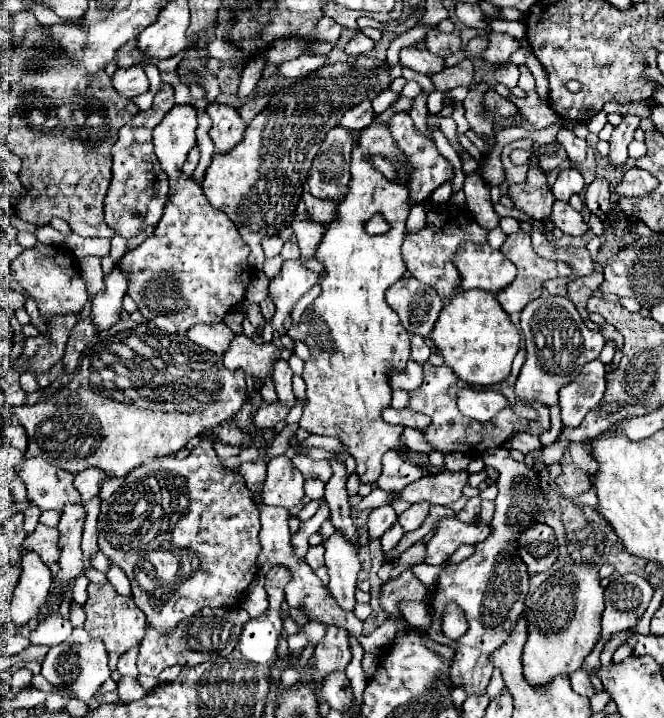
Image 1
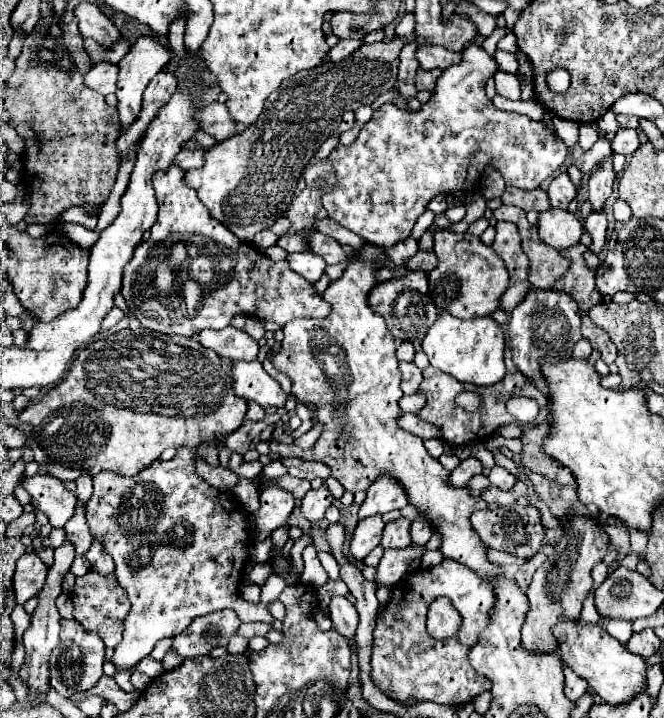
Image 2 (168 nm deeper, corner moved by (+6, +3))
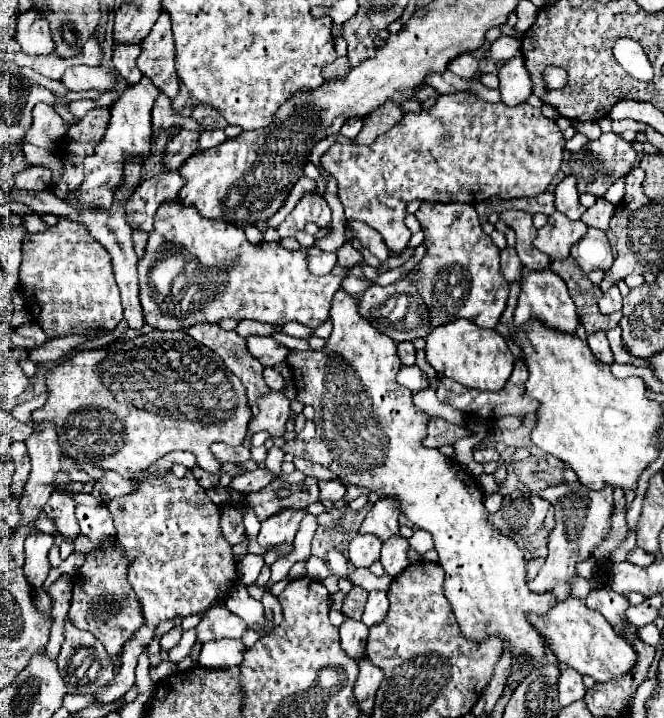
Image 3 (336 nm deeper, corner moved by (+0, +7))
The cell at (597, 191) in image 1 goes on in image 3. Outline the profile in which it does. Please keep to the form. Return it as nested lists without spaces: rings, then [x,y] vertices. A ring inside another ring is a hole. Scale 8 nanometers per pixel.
[[[589,227],[587,235],[577,245],[573,245],[571,255],[585,273],[589,273],[593,269],[607,271],[613,265],[613,253],[611,253],[607,235],[593,227]]]

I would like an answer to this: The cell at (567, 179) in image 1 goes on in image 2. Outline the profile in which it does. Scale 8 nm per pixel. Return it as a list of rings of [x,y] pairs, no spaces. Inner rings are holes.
[[[561,173],[559,177],[555,177],[555,179],[551,181],[547,193],[549,193],[549,203],[551,203],[551,207],[559,207],[559,209],[565,209],[565,211],[567,211],[569,203],[571,203],[571,201],[575,199],[575,195],[577,195],[577,189],[575,189],[575,185],[571,183],[569,175],[567,175],[567,173]]]

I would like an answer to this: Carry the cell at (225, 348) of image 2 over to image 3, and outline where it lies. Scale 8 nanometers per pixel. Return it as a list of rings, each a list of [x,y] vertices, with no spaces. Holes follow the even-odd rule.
[[[249,335],[247,339],[247,349],[249,349],[249,353],[255,357],[255,359],[259,359],[259,363],[261,365],[275,365],[275,363],[281,363],[285,357],[287,357],[287,353],[289,353],[289,349],[287,347],[283,347],[283,345],[279,345],[273,337],[261,337],[261,335]]]

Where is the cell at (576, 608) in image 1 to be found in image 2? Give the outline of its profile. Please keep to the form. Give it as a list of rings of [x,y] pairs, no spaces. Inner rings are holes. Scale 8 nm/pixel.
[[[569,515],[569,525],[561,525],[563,533],[555,545],[555,553],[535,571],[533,581],[527,589],[529,611],[525,615],[525,625],[521,629],[523,647],[531,651],[557,651],[557,641],[551,633],[557,621],[575,621],[581,615],[581,603],[587,597],[587,591],[593,587],[591,569],[599,563],[609,551],[609,537],[591,517]]]

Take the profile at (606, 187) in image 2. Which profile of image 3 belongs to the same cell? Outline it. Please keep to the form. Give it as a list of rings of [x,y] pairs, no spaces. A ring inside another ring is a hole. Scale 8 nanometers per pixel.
[[[599,197],[599,199],[595,201],[595,205],[589,207],[589,209],[581,215],[581,221],[583,221],[585,225],[589,225],[589,227],[597,227],[597,229],[607,231],[607,229],[609,229],[609,219],[613,217],[615,207],[617,207],[617,205],[605,201],[605,197]]]

